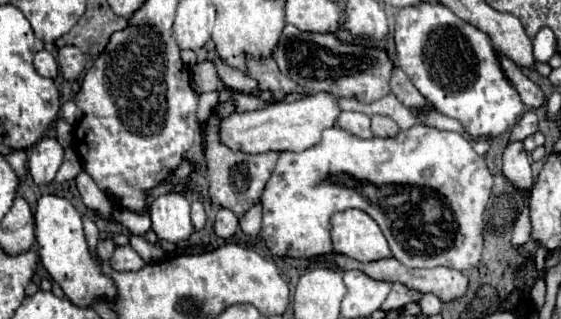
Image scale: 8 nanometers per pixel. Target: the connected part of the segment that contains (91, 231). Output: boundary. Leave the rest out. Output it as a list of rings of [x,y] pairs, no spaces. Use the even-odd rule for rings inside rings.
[[[82,217],[82,221],[84,221],[84,233],[86,233],[86,239],[88,239],[88,245],[92,247],[92,255],[94,255],[94,247],[98,243],[98,227],[90,217]]]

